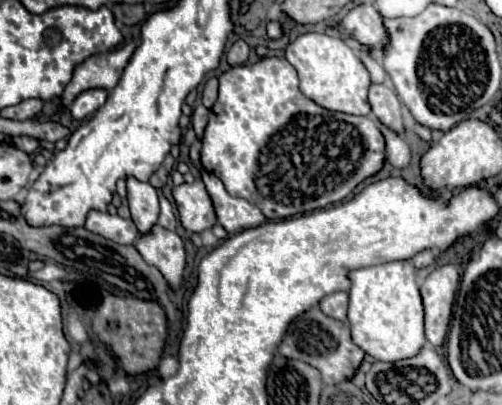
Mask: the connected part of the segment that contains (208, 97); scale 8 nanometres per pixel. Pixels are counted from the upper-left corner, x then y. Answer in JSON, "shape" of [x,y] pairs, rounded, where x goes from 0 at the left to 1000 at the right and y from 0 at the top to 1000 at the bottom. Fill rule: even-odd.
{"shape":[[[416,193],[408,207],[408,222],[404,222],[404,262],[420,267],[432,247],[432,232],[436,232],[436,202],[432,202],[432,193]]]}

